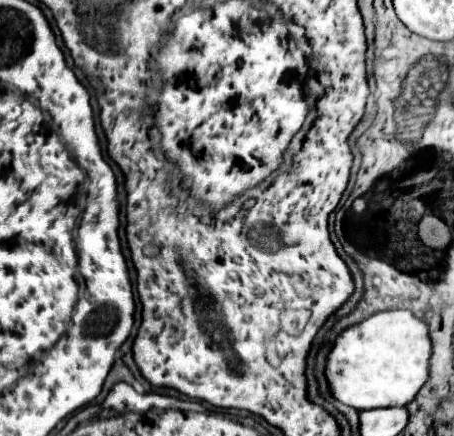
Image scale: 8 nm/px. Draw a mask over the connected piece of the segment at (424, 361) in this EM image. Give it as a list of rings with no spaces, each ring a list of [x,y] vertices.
[[[383,311],[345,329],[327,361],[327,379],[333,395],[359,411],[375,407],[405,407],[429,381],[431,365],[429,325],[411,311]]]

